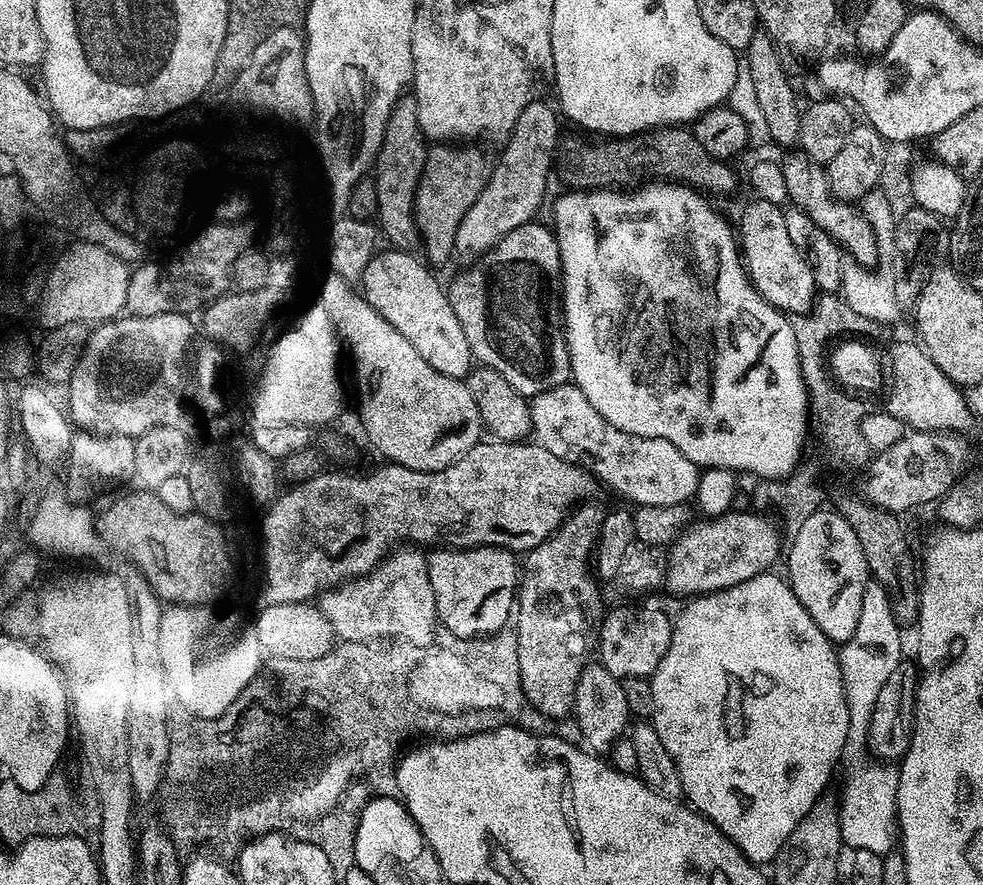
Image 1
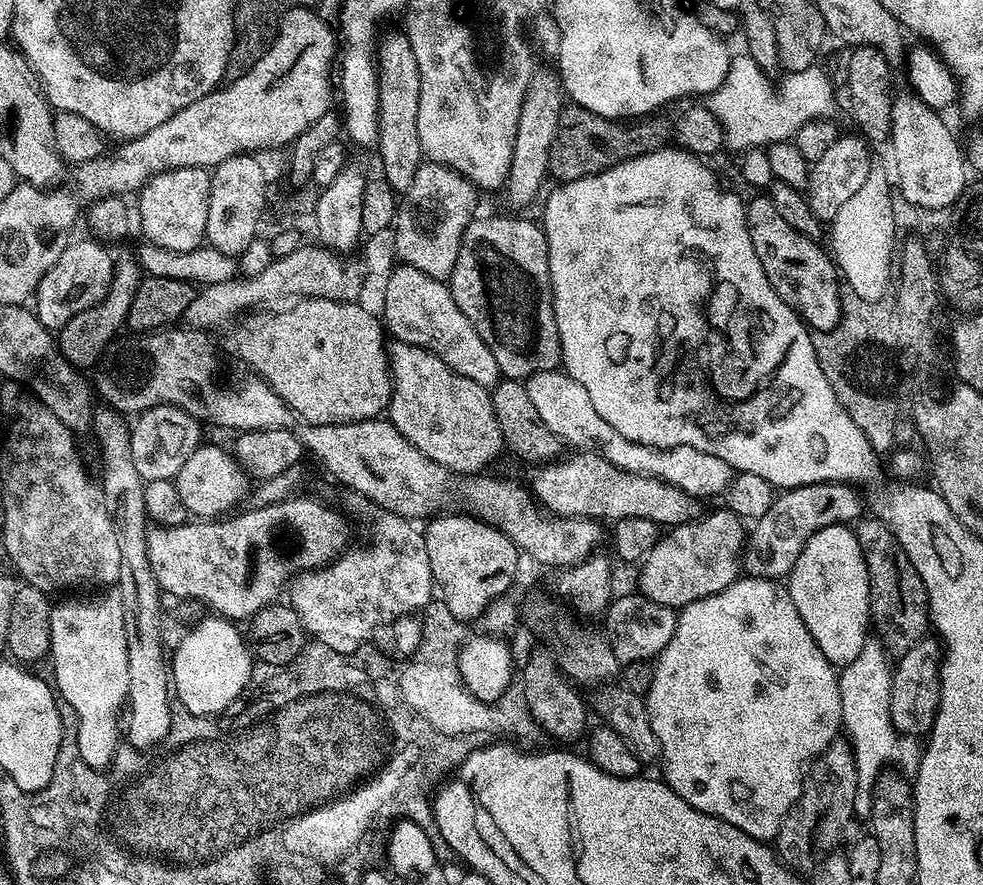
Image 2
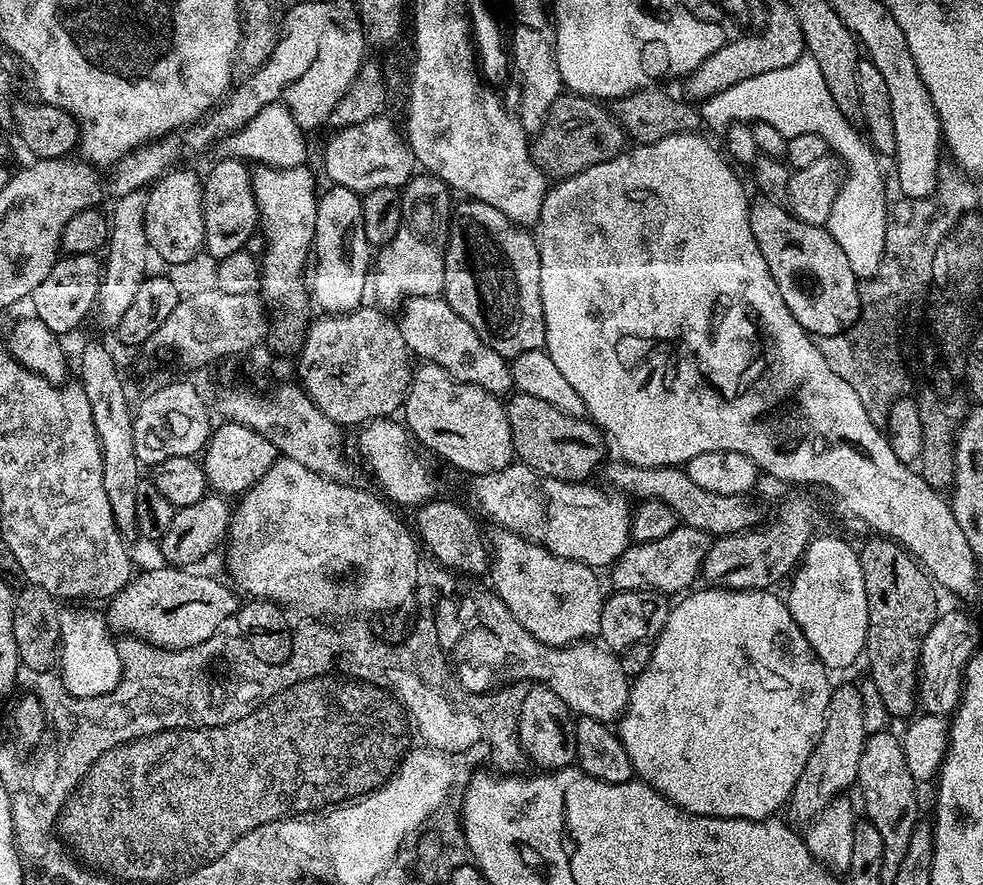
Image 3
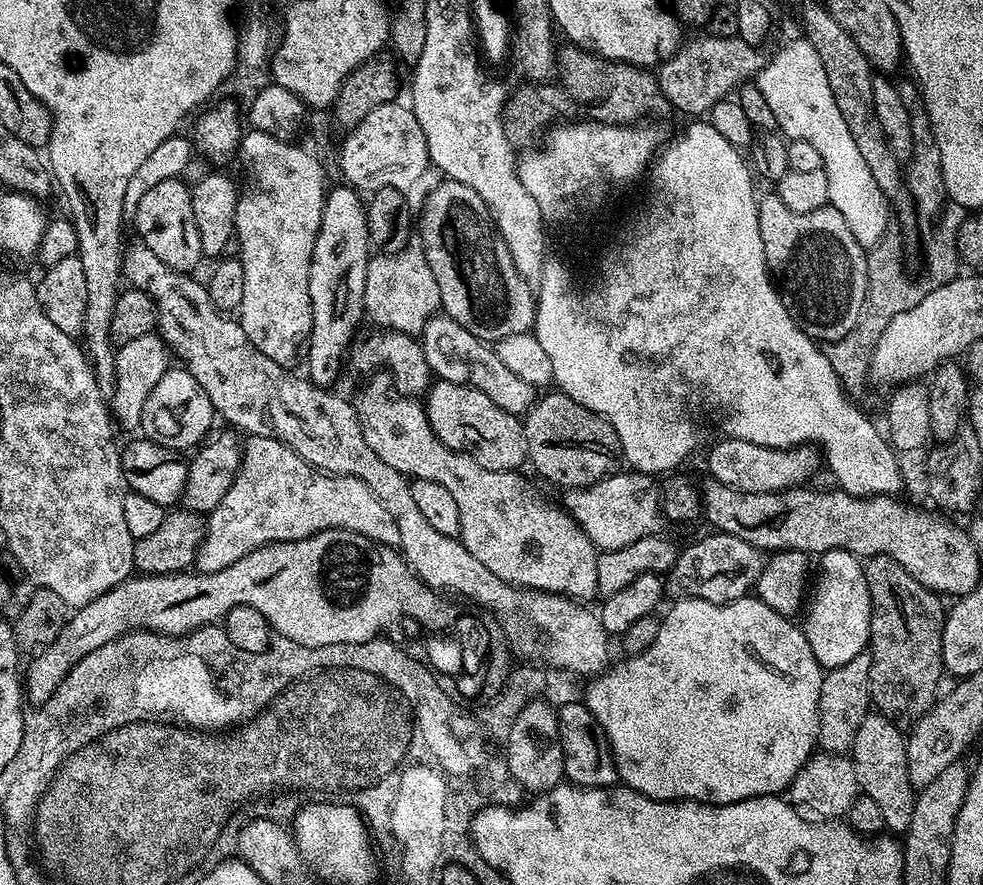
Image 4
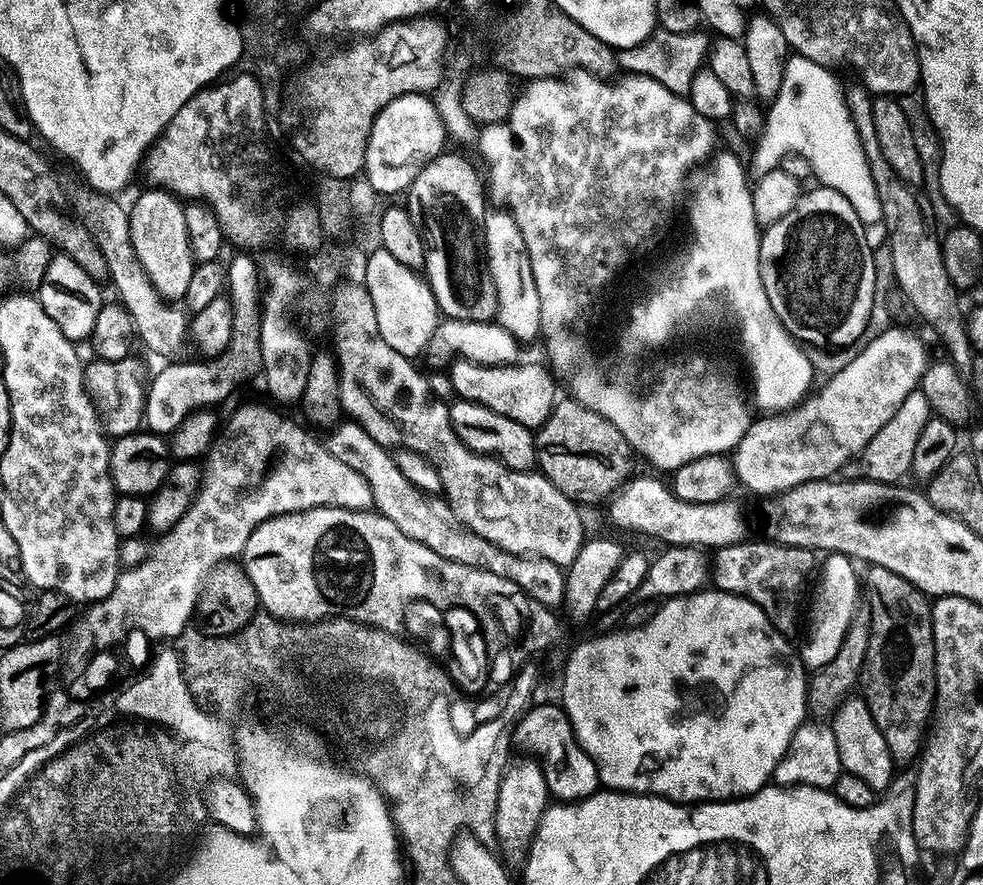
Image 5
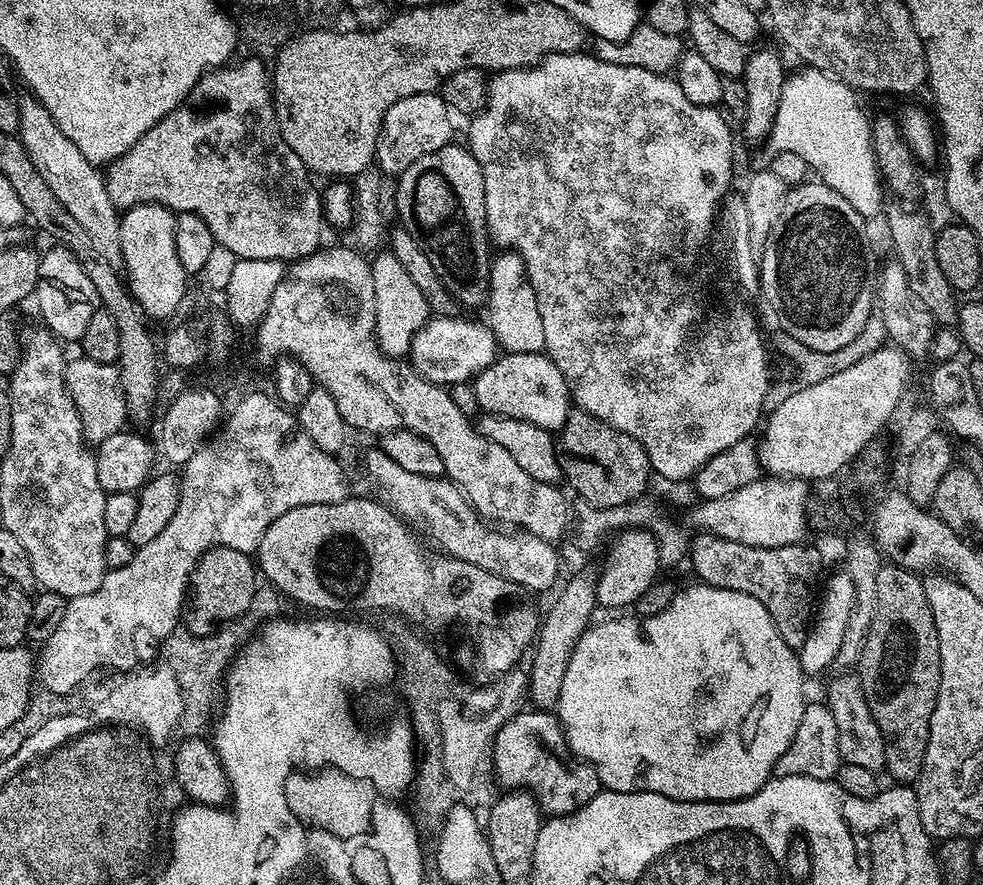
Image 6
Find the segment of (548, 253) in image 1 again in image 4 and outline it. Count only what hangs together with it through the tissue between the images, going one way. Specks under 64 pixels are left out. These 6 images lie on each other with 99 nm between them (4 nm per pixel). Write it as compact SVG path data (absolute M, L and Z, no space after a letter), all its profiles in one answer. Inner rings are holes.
M447 178L441 181L424 200L418 240L430 266L430 274L434 274L434 282L438 282L443 315L485 342L499 342L514 334L532 332L536 323L537 297L533 287L518 274L514 260L510 258L510 250L492 223L487 206L478 194L474 194L474 190L470 190L470 186L462 186L462 182Z

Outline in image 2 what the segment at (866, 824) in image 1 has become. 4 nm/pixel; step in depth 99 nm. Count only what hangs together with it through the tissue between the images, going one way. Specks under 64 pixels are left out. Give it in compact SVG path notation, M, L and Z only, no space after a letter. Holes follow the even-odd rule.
M869 638L854 662L839 669L838 694L842 702L843 735L854 754L854 766L858 772L858 792L854 798L854 813L867 817L872 811L872 789L876 780L889 767L896 756L898 733L890 718L890 686L892 685L893 661L879 638Z

